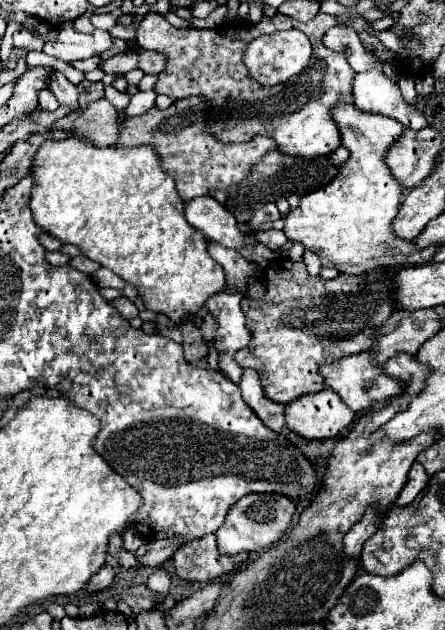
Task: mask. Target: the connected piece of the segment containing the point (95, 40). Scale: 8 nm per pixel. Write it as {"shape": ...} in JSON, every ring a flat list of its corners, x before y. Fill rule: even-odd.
{"shape":[[67,21,61,25,61,33,55,41,45,43,43,53,51,57,59,57,67,63,77,59,87,59,101,55,113,47,113,37,109,31,95,29,93,33,77,33,73,31,73,23]]}

